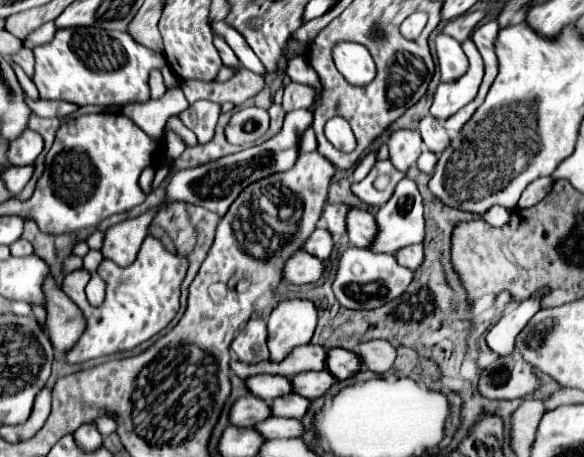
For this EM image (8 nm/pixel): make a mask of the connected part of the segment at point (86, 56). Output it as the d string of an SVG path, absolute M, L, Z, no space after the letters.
M66 28L56 30L52 42L36 48L36 68L32 82L36 84L42 100L66 100L78 106L98 104L98 106L120 106L126 102L144 102L148 94L148 74L160 68L160 54L134 42L126 32L110 32L98 28Z

